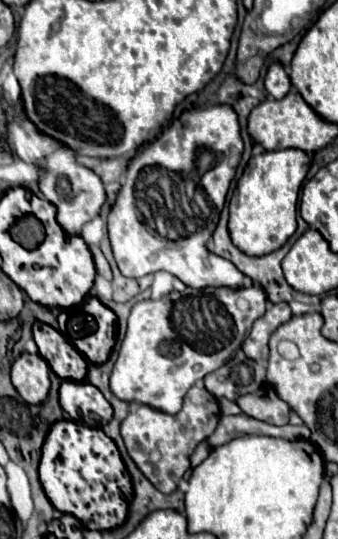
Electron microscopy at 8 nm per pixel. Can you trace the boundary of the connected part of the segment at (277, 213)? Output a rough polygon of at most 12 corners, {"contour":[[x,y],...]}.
{"contour":[[254,155],[230,197],[228,233],[250,257],[296,231],[310,157]]}

